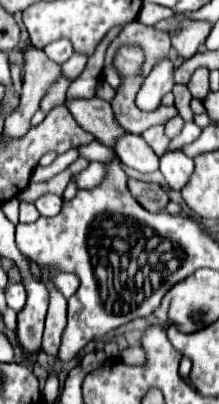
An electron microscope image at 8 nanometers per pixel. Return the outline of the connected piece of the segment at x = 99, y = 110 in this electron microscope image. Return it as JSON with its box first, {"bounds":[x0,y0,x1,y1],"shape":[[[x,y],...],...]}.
{"bounds":[65,98,123,146],"shape":[[[73,98],[65,102],[69,106],[69,112],[73,118],[83,126],[83,130],[91,132],[99,142],[105,146],[113,146],[113,140],[117,136],[123,136],[123,128],[115,124],[113,110],[109,102],[99,98]]]}

